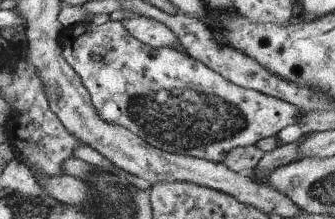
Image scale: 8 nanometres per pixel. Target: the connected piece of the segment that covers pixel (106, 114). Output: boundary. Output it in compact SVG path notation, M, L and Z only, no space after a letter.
M110 20L97 26L84 21L63 27L60 36L58 41L62 55L79 75L101 120L122 126L151 146L168 153L222 163L236 148L253 146L259 140L273 137L284 127L295 124L300 116L298 111L303 110L281 99L230 83L182 49L153 50L132 37L121 22Z

